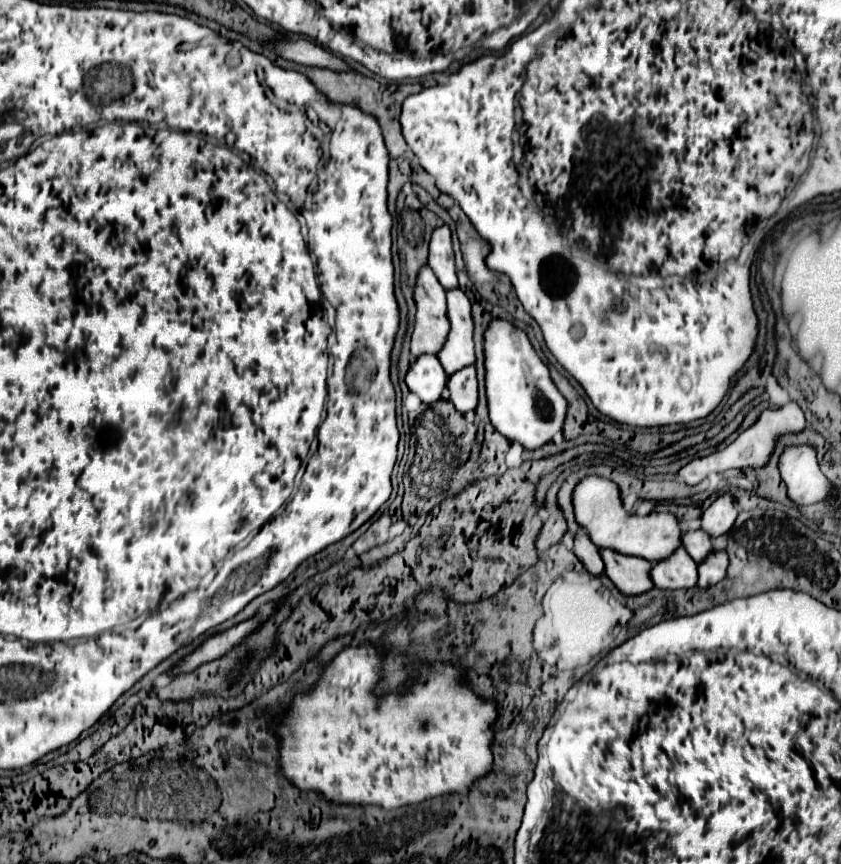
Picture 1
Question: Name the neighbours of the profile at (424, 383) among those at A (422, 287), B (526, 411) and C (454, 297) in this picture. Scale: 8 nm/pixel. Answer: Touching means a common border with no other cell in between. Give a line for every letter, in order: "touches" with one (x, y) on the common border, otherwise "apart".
A: touches (425, 353)
B: apart
C: touches (441, 364)

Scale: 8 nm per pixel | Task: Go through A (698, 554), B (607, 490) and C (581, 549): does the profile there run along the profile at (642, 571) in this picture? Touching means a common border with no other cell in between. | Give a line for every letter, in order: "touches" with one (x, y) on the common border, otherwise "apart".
A: apart
B: touches (626, 554)
C: touches (602, 560)

